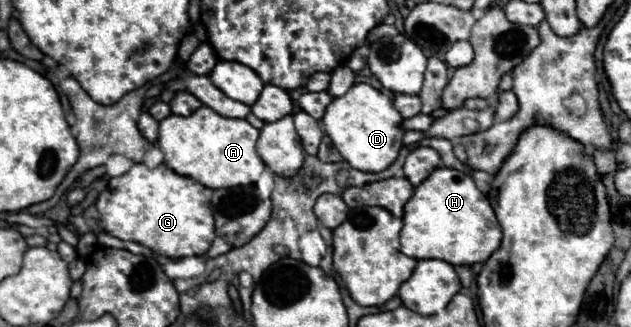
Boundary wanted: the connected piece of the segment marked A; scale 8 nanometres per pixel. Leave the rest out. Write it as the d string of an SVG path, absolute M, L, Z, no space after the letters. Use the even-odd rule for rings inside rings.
M208 106L198 108L188 118L170 114L160 122L158 146L164 152L164 162L176 174L194 178L206 188L234 188L254 184L264 172L264 162L256 154L256 140L260 132L246 120L226 118Z

